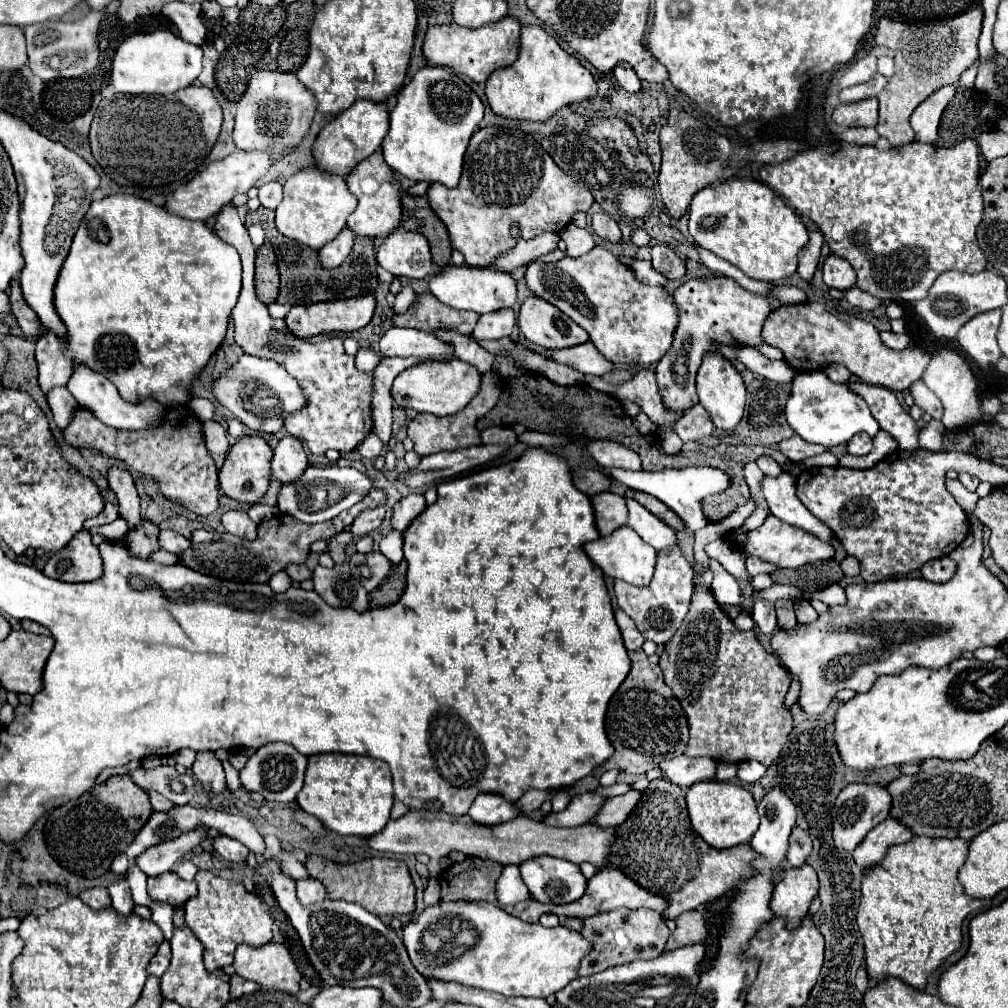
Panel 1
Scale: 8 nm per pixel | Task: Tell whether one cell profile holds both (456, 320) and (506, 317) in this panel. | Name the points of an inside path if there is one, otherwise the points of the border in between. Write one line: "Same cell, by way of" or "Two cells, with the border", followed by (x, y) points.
Two cells, with the border (472, 336), (475, 325), (478, 321), (478, 315)

